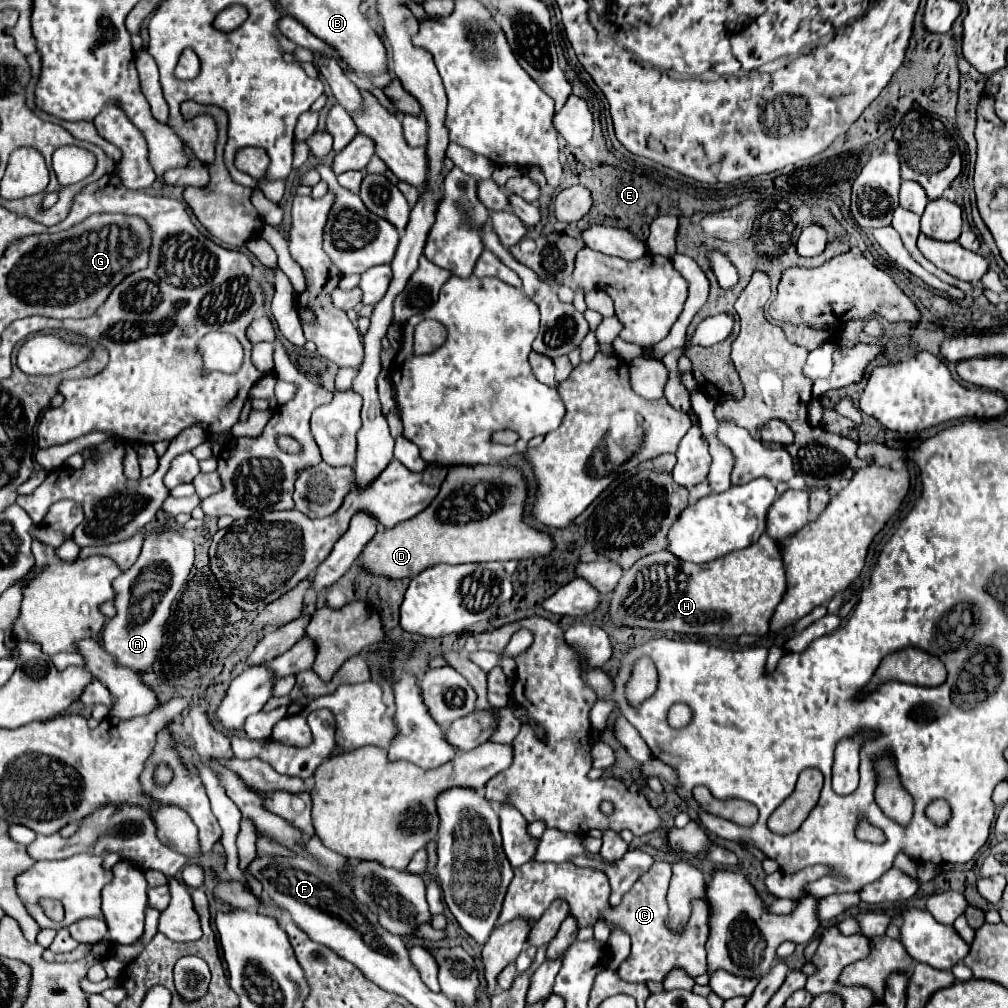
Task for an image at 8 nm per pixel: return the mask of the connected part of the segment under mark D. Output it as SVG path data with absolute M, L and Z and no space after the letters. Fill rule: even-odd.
M459 465L447 471L435 501L413 519L407 519L393 529L379 531L363 549L359 557L363 569L393 579L405 579L421 573L437 563L479 563L479 561L523 561L547 557L555 549L555 541L549 533L537 531L523 521L523 509L527 501L527 481L521 469L507 465Z

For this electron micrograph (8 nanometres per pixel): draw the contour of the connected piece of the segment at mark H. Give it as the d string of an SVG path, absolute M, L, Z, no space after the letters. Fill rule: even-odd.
M763 533L763 537L749 545L743 551L729 553L727 557L715 559L705 565L685 563L669 551L651 553L641 557L629 571L625 571L623 579L619 581L609 615L615 625L629 625L629 627L643 627L643 629L659 629L659 631L673 631L681 635L767 635L769 621L783 601L787 591L787 575L781 557L779 545Z

